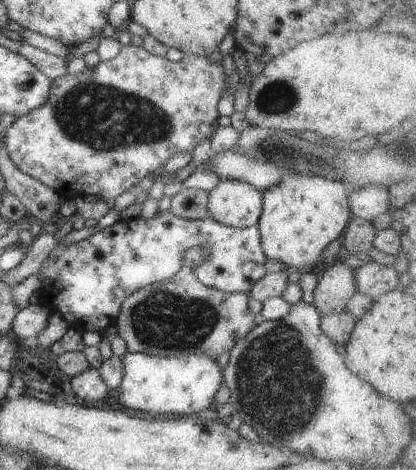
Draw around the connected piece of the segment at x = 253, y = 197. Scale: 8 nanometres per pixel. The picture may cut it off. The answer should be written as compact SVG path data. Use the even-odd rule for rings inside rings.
M222 178L209 192L208 208L211 217L222 224L253 227L263 211L263 192L250 183Z

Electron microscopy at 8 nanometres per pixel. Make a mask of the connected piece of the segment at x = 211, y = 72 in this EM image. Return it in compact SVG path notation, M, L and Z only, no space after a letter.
M124 45L121 51L110 60L100 61L93 68L86 67L82 72L69 74L64 73L53 79L48 98L24 116L18 117L12 123L10 128L6 129L2 142L8 150L8 156L16 166L28 174L32 178L39 180L60 192L63 198L74 198L78 195L91 194L99 196L105 201L109 198L116 198L122 192L127 191L133 186L136 186L148 173L152 173L160 164L165 164L174 154L178 152L188 152L194 150L204 138L212 136L217 128L217 119L219 112L217 111L218 102L223 95L225 75L222 64L214 64L208 60L208 57L193 55L192 53L185 54L179 62L169 61L166 57L159 57L150 54L142 47L135 45Z

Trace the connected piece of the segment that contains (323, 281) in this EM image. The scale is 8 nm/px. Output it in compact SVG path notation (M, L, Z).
M339 262L328 268L316 282L313 304L322 315L342 313L347 308L349 298L356 292L355 270Z

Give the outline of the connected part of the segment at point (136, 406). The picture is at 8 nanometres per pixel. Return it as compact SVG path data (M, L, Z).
M126 353L122 358L123 362L123 371L124 376L119 388L122 390L120 394L120 403L128 408L132 408L132 410L136 410L136 412L140 415L143 415L145 412L150 412L150 414L181 414L181 415L191 415L192 413L198 413L200 410L204 410L208 408L212 401L214 400L214 396L216 392L218 392L218 388L220 385L224 383L223 372L220 372L220 366L216 363L216 359L210 358L207 354L189 354L184 355L183 357L159 357L158 355L147 355L144 353Z

